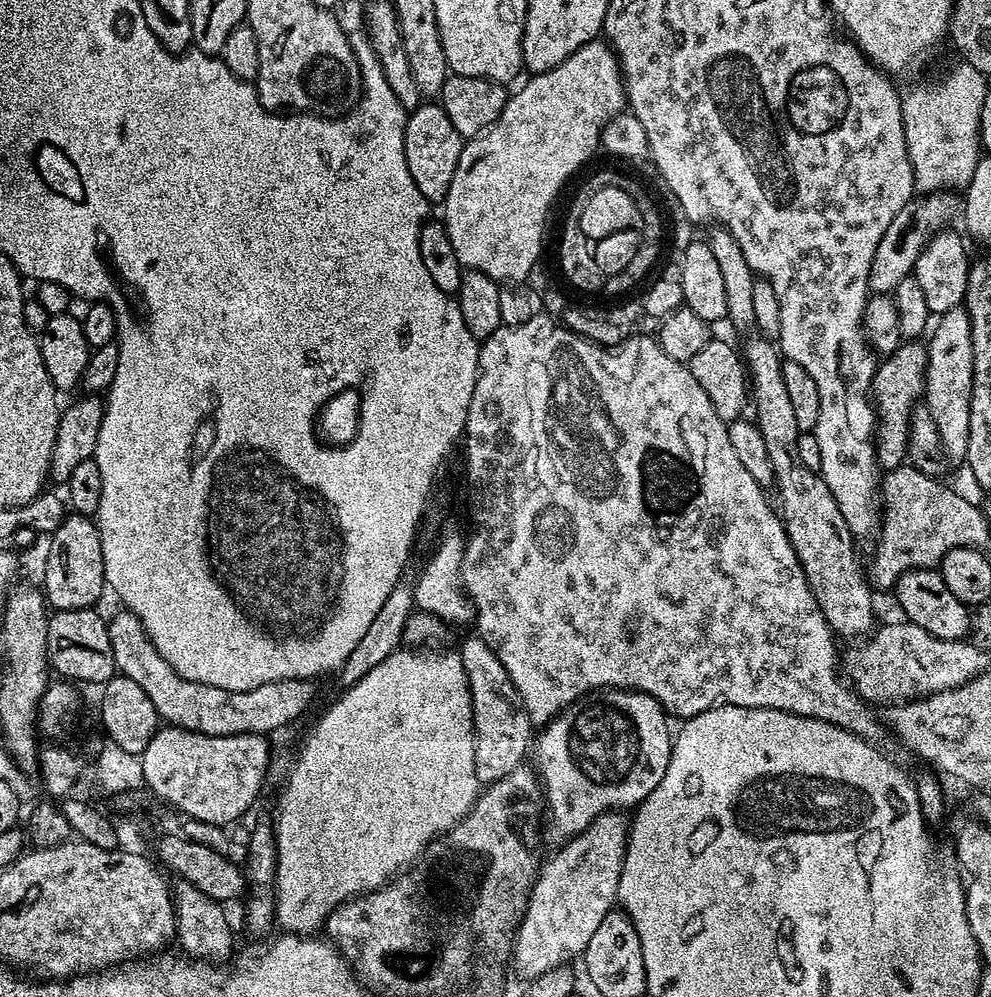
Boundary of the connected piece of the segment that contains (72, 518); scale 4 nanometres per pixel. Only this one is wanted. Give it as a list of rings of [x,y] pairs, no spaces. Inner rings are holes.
[[[75,514],[65,515],[62,526],[50,534],[48,557],[44,560],[44,599],[56,610],[82,610],[99,605],[100,595],[106,592],[104,579],[104,559],[102,558],[102,538],[95,519]]]

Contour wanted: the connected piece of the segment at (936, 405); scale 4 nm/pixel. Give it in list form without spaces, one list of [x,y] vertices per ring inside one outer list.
[[[962,306],[939,313],[940,320],[931,329],[932,337],[926,340],[928,369],[924,379],[923,403],[928,404],[930,414],[940,432],[940,446],[949,461],[963,461],[966,442],[970,442],[970,396],[974,378],[974,350],[970,338],[970,318]]]

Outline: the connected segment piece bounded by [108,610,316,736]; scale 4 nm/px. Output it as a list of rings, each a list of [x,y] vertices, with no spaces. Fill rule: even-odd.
[[[120,610],[116,617],[108,620],[108,633],[114,650],[114,662],[117,673],[131,678],[146,690],[150,702],[154,702],[154,710],[165,725],[173,728],[185,728],[198,734],[211,736],[229,736],[230,734],[246,734],[259,732],[273,734],[279,728],[292,724],[312,704],[316,696],[316,688],[311,679],[290,678],[266,682],[254,690],[222,690],[218,686],[210,686],[202,682],[194,682],[182,678],[158,654],[150,634],[142,626],[136,615],[127,610]]]

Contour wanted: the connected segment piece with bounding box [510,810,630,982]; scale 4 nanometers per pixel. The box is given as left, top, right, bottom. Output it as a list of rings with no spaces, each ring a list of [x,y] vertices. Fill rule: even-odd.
[[[623,811],[603,812],[590,822],[590,826],[586,826],[586,830],[563,841],[557,847],[560,849],[545,864],[543,861],[539,865],[536,881],[532,883],[532,892],[528,896],[528,905],[510,949],[510,964],[512,960],[512,968],[521,976],[521,981],[536,980],[546,970],[567,965],[572,962],[568,960],[575,956],[576,959],[583,957],[586,946],[590,946],[590,937],[594,935],[594,930],[598,930],[602,918],[606,918],[606,914],[613,911],[617,903],[616,890],[628,845],[629,827],[629,817]]]

